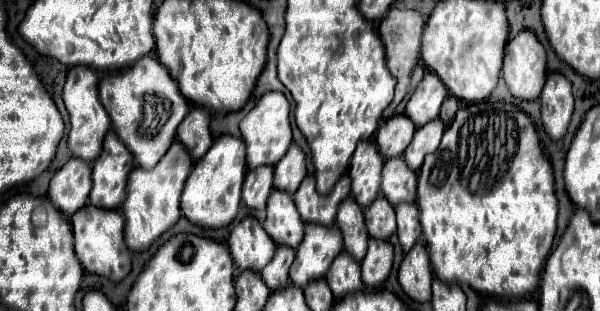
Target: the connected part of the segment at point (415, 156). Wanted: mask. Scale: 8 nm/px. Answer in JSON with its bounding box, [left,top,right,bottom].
[403,120,445,172]

